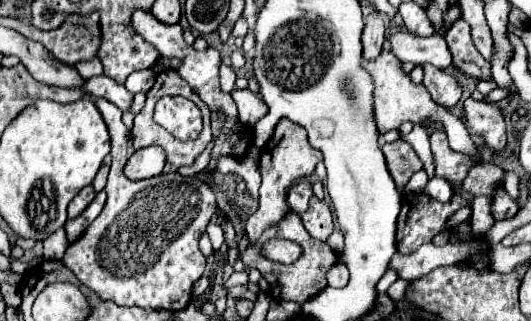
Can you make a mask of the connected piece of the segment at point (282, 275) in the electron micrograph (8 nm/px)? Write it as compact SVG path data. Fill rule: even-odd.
M291 210L285 214L285 218L281 220L281 224L271 226L271 228L265 228L263 236L261 236L257 242L247 240L247 248L245 248L245 250L249 250L251 246L257 246L257 252L259 252L261 244L263 244L267 238L275 238L275 236L277 236L277 238L289 238L289 240L297 242L297 244L303 248L303 256L301 256L295 264L291 264L291 266L277 264L277 262L269 262L269 260L265 260L263 256L259 256L259 258L257 258L257 256L249 256L249 252L241 252L241 260L243 260L245 266L257 268L257 270L261 272L261 276L269 282L269 294L271 294L271 298L303 304L303 302L307 302L309 298L313 298L313 296L319 294L319 292L327 286L327 270L329 270L333 264L337 264L337 258L339 258L339 256L329 248L327 242L321 242L321 240L311 238L309 232L305 230L301 218L299 218L297 214L293 214Z

